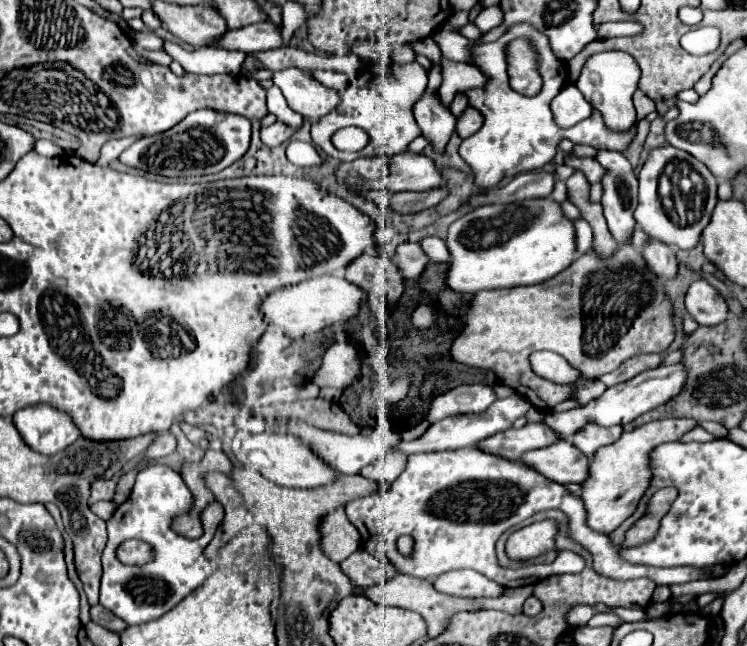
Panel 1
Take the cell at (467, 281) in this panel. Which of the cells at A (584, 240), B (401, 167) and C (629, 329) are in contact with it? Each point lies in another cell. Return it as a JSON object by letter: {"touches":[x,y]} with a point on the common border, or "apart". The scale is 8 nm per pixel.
{"A":{"touches":[575,238]},"B":"apart","C":{"touches":[549,278]}}

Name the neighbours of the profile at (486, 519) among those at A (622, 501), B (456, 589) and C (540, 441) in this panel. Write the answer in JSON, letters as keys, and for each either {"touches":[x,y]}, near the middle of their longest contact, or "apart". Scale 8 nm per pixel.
{"A":{"touches":[584,519]},"B":{"touches":[475,571]},"C":{"touches":[495,455]}}

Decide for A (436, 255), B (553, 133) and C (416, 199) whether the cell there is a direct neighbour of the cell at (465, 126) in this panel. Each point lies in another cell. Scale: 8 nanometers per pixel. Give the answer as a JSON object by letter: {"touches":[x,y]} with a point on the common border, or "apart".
{"A":"apart","B":{"touches":[483,120]},"C":"apart"}

